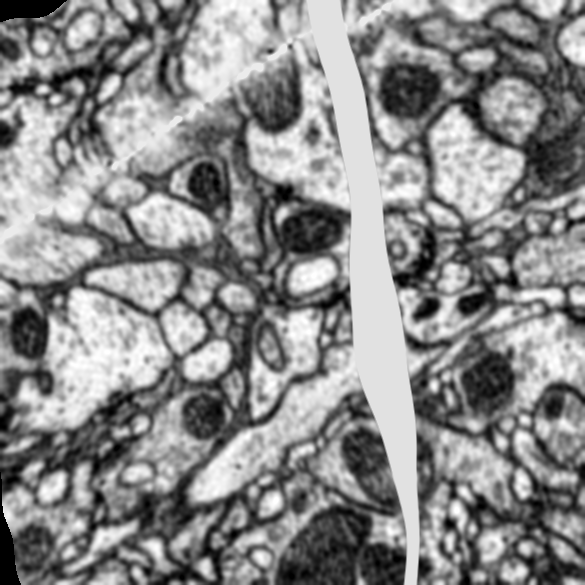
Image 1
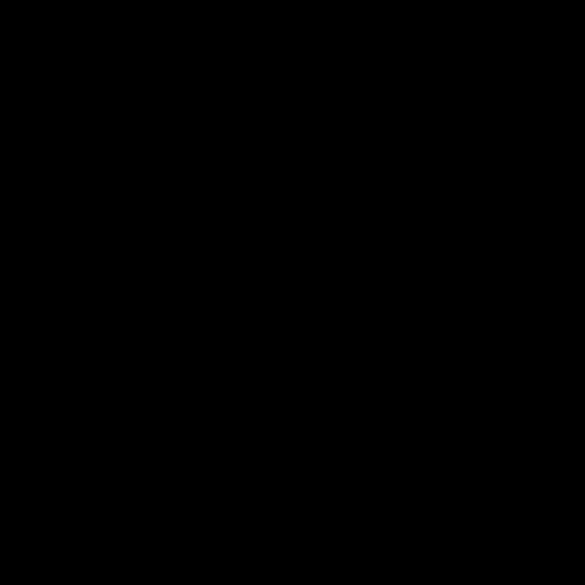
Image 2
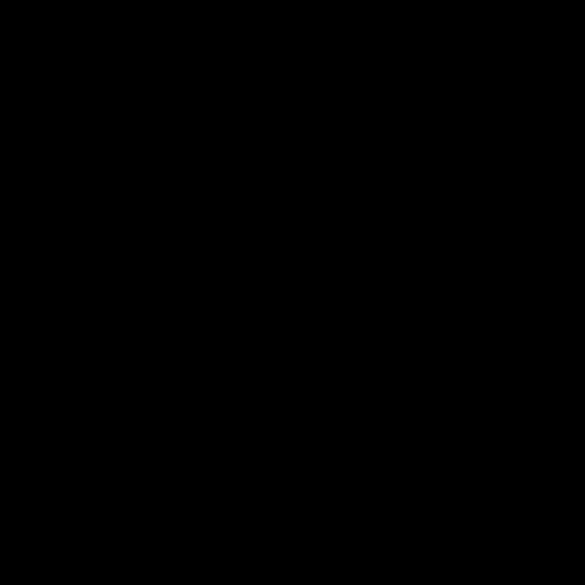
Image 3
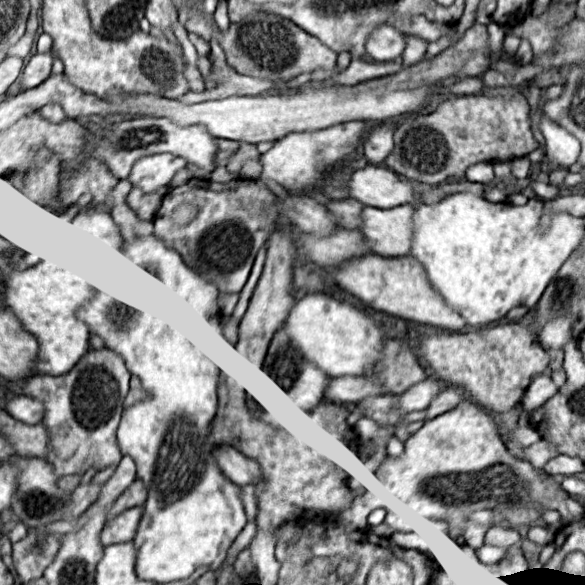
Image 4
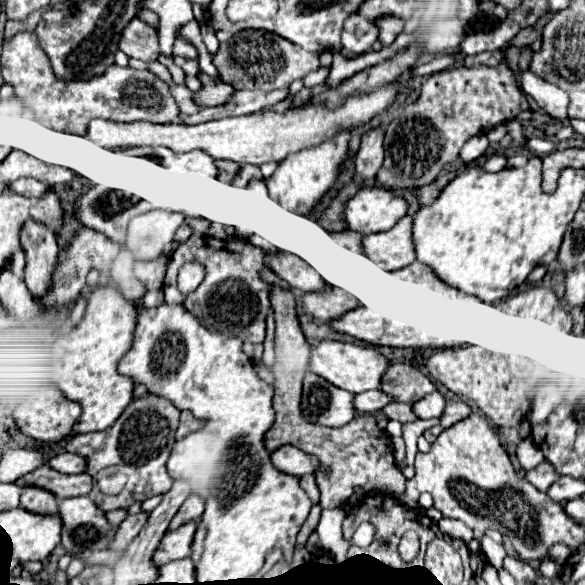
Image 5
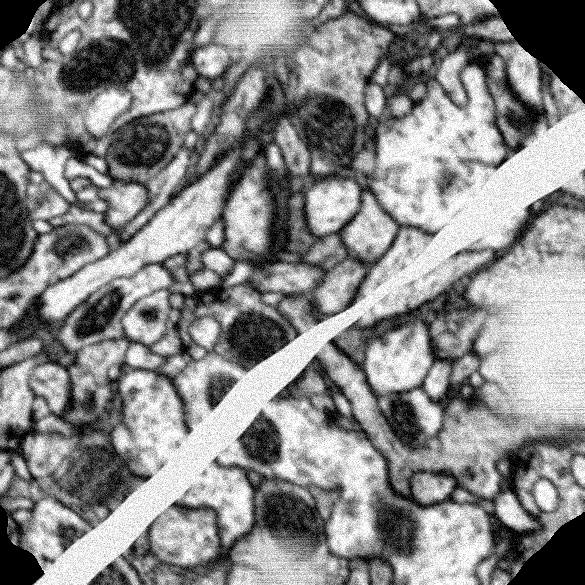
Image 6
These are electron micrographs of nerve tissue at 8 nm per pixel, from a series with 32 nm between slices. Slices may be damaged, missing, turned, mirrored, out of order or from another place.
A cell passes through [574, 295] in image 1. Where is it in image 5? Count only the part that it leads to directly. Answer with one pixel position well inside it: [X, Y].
[28, 188]

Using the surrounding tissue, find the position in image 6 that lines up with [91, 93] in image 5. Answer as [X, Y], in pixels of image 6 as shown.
[31, 269]

